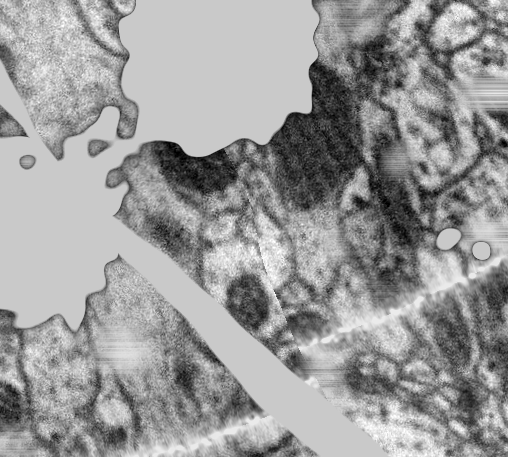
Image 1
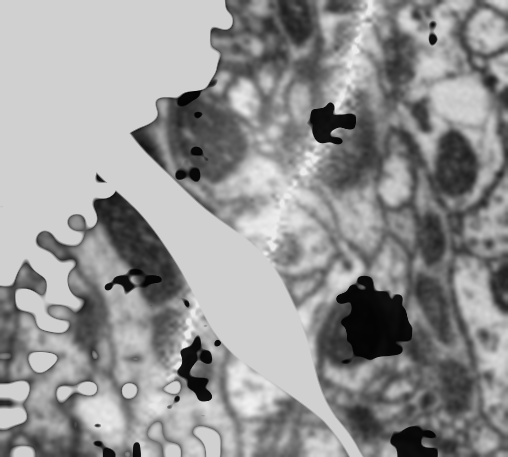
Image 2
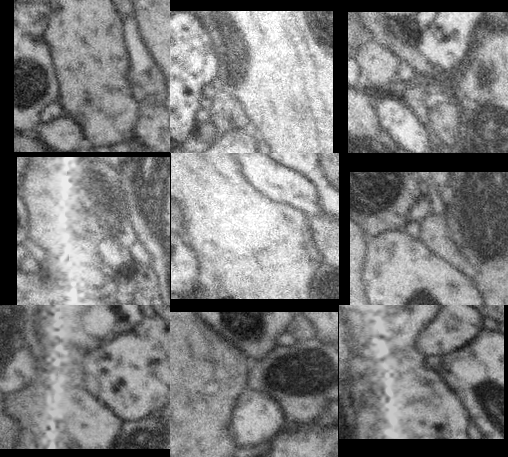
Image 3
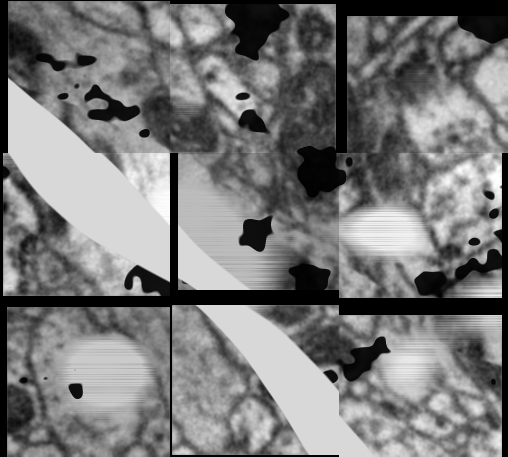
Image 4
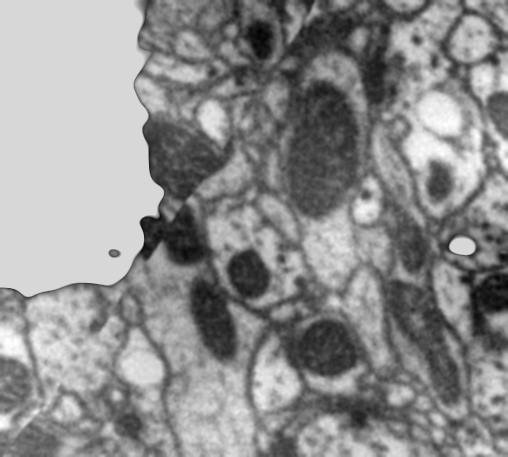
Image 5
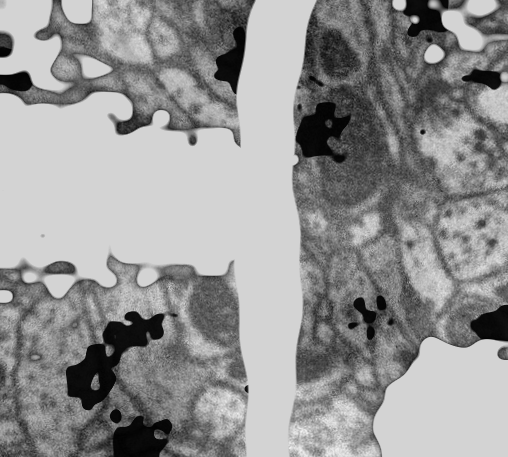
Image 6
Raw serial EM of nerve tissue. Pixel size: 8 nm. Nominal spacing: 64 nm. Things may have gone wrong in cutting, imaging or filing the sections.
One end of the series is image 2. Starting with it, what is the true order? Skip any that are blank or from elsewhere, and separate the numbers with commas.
2, 5, 1, 3, 4, 6

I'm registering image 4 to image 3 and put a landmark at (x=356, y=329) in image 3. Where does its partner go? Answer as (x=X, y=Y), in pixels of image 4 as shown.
(x=376, y=21)

